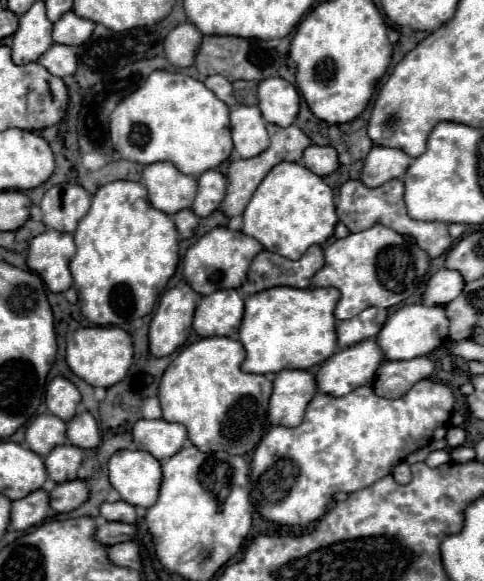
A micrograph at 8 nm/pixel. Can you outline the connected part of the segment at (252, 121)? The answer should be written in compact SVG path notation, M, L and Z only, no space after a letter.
M237 106L231 110L231 134L235 152L241 158L259 156L269 146L269 136L257 106Z

